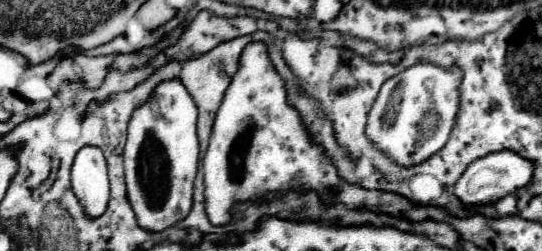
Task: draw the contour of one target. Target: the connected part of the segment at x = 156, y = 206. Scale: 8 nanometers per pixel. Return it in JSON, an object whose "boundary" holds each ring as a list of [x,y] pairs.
{"boundary":[[[175,78],[157,84],[149,100],[135,108],[127,126],[123,158],[127,198],[141,228],[159,232],[189,214],[199,164],[197,106],[181,80]]]}

